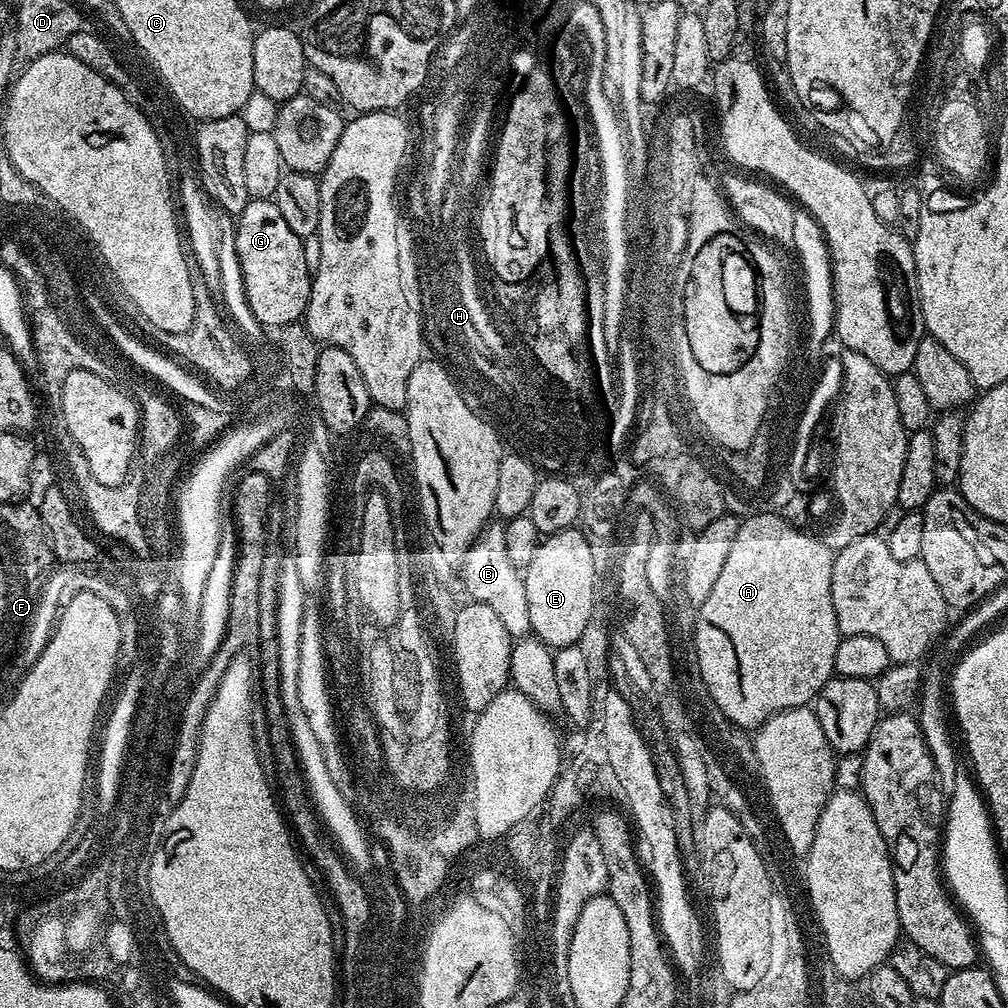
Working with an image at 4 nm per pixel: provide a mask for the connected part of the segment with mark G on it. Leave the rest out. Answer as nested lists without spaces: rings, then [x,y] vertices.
[[[249,199],[235,221],[238,261],[244,275],[245,294],[258,322],[269,329],[284,328],[303,317],[312,293],[312,277],[306,268],[304,241],[272,200]]]

